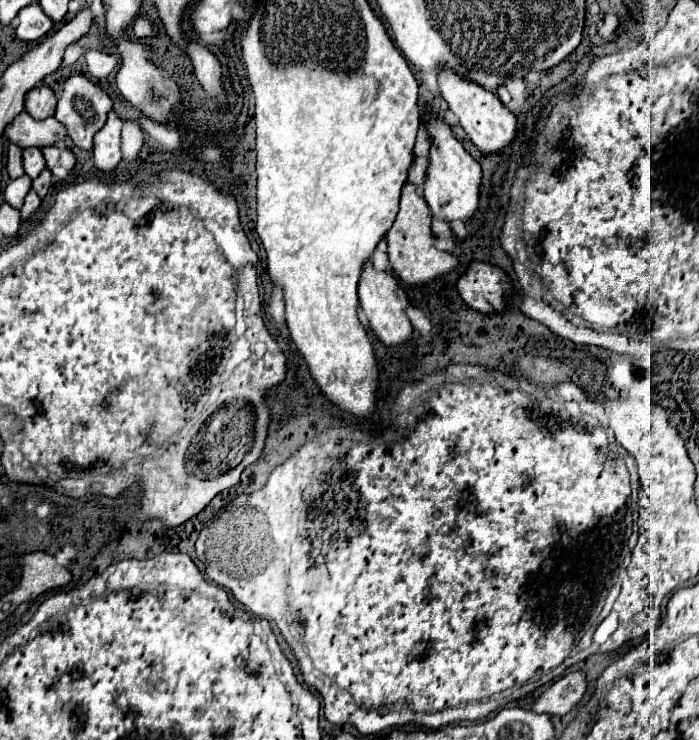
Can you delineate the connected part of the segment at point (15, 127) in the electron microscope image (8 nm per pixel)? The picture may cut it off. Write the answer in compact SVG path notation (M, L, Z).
M21 112L3 132L3 138L11 144L17 144L19 148L53 146L63 142L65 136L65 128L57 122L57 118L47 118L39 122L25 112Z

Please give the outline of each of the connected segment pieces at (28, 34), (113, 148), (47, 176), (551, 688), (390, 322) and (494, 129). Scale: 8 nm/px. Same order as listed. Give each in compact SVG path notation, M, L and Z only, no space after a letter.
M31 2L29 6L25 6L19 16L17 16L19 24L17 24L17 38L23 42L35 42L43 36L47 36L47 32L53 28L53 22L45 16L45 12L41 10L41 6L37 2Z
M111 110L105 126L93 138L93 160L103 172L111 172L121 162L121 120Z
M45 168L45 170L33 180L33 190L39 194L39 198L45 198L49 186L51 186L51 172Z
M571 672L557 682L549 684L547 690L533 702L531 710L537 714L549 714L549 716L563 716L567 714L585 694L587 682L583 672Z
M367 260L363 264L361 270L361 278L359 278L359 304L365 310L371 330L375 332L375 336L385 344L385 346L401 346L405 342L409 342L411 338L411 322L405 314L405 306L407 306L407 296L403 292L403 288L399 286L399 282L395 280L395 274L391 270L383 270L377 272L373 268L373 262Z
M451 68L439 70L437 84L439 84L443 100L449 104L449 110L459 118L461 128L467 132L467 136L479 150L497 152L513 140L517 130L517 118L501 104L501 100L493 92L481 88L477 82L469 78L457 76L457 72L453 72Z

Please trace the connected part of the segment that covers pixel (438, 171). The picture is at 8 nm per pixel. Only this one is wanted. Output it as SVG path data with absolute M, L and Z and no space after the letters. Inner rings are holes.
M435 114L421 116L421 122L427 128L427 134L431 138L429 148L429 166L425 172L423 182L423 196L431 208L433 218L453 222L453 220L467 220L477 212L479 204L479 184L481 184L481 166L477 160L471 158L471 154L463 148L459 140L453 138L449 124Z

